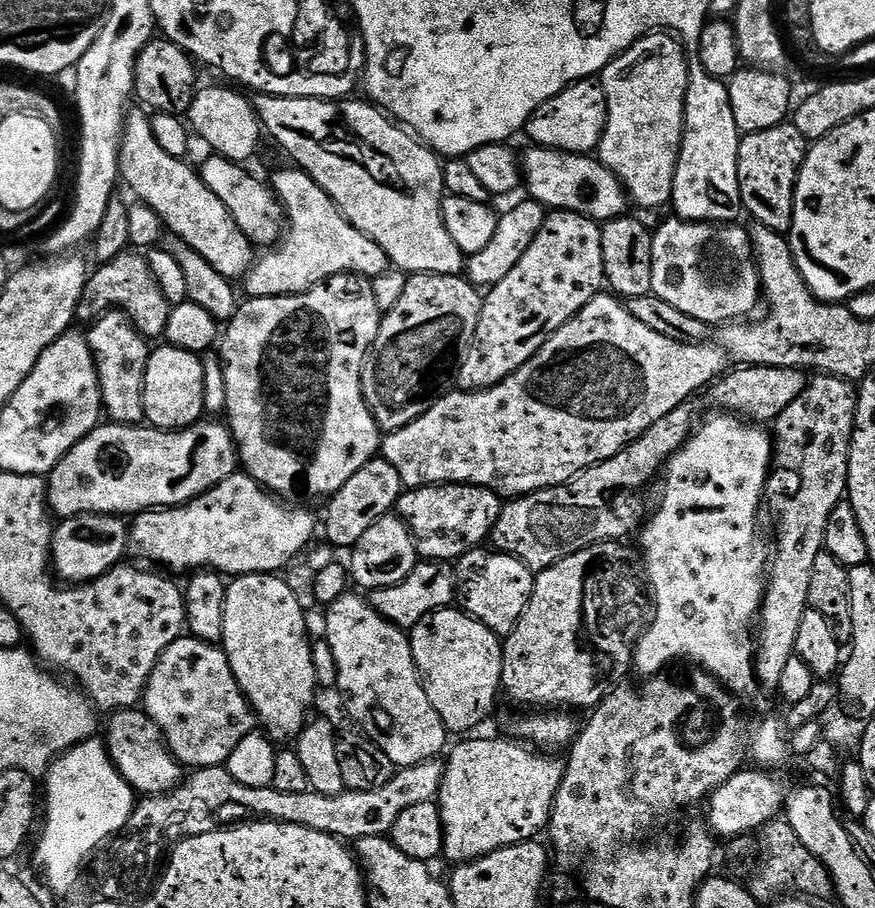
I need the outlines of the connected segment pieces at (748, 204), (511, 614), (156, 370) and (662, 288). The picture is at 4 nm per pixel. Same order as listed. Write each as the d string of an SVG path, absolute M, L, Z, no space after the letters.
M785 122L774 126L770 130L749 132L740 141L738 150L738 190L743 211L753 217L755 223L766 226L770 230L781 234L787 233L792 227L792 211L796 197L796 183L804 165L804 157L808 155L810 144L804 139L802 130L798 130L795 123Z
M481 546L455 561L454 575L459 607L478 622L485 624L496 636L508 637L514 626L518 626L530 602L534 579L532 569L527 568L518 558L507 556L505 552Z
M153 347L144 371L144 420L151 427L175 432L201 423L204 411L203 359L181 348Z
M671 219L652 232L651 295L662 298L662 302L670 302L670 306L682 310L682 314L690 314L690 318L698 318L698 322L709 326L727 326L751 317L748 315L762 304L762 289L748 228L739 228L741 225L736 222L703 224L697 220Z

